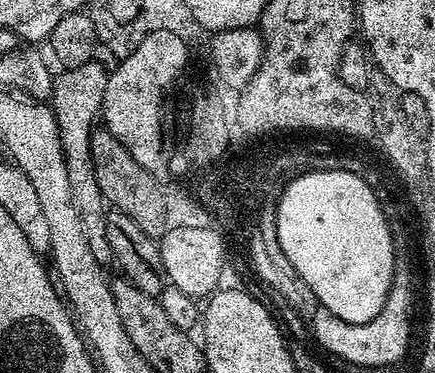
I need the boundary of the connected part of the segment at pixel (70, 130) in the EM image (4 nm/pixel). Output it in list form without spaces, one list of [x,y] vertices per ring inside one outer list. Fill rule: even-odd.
[[[91,61],[71,71],[63,70],[61,74],[62,76],[58,75],[53,80],[52,110],[58,119],[60,141],[66,154],[66,164],[70,181],[74,185],[75,196],[86,195],[86,204],[83,202],[80,210],[86,225],[88,245],[92,245],[92,253],[98,262],[106,265],[111,262],[112,256],[106,240],[106,211],[102,191],[96,185],[94,176],[94,153],[90,145],[90,136],[96,130],[93,123],[99,122],[102,113],[108,71],[101,63]]]

